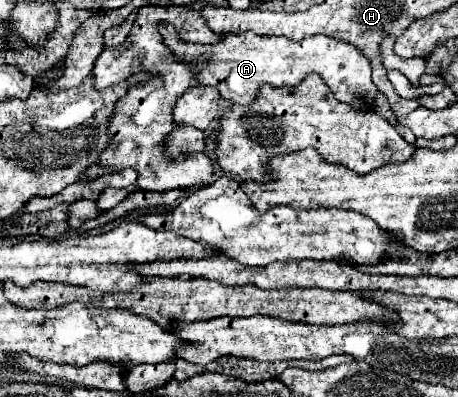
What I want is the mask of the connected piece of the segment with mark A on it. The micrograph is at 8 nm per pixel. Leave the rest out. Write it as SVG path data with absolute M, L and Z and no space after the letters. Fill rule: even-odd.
M170 26L162 28L162 36L166 46L174 52L178 60L192 64L192 68L198 70L198 78L194 78L194 84L216 86L220 96L234 104L254 102L260 86L264 84L276 88L284 88L284 86L294 88L306 78L306 74L318 74L330 86L330 90L340 102L350 104L356 110L372 108L372 102L378 94L378 88L372 84L372 76L370 76L372 74L370 60L364 54L360 54L358 48L348 46L346 42L334 40L324 34L294 42L284 36L276 38L276 36L258 36L254 32L246 32L246 34L224 36L224 42L214 46L182 42L176 36L176 30ZM202 60L210 60L210 62L204 68L200 68L198 64Z

